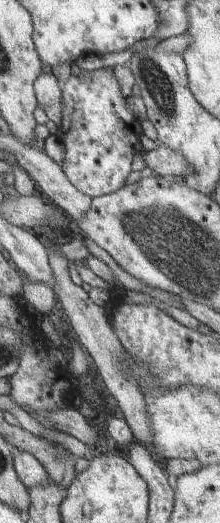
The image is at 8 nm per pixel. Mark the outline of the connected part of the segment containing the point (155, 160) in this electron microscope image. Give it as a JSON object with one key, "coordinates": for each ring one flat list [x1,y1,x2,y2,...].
{"coordinates":[[158,145,155,151,146,152,143,157,148,168,153,169,156,175,167,178,191,176,192,168,188,168,184,156,180,156,172,148]]}

